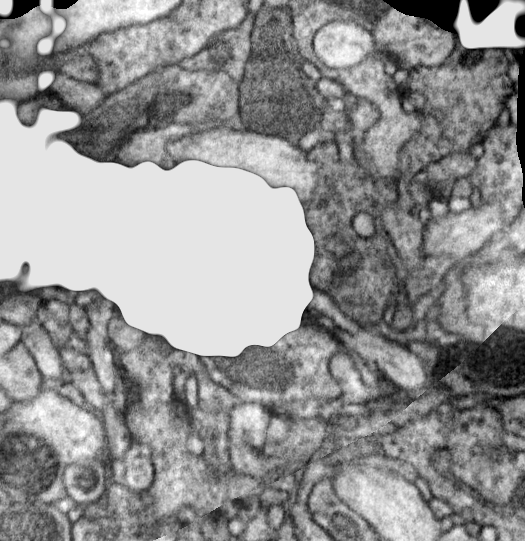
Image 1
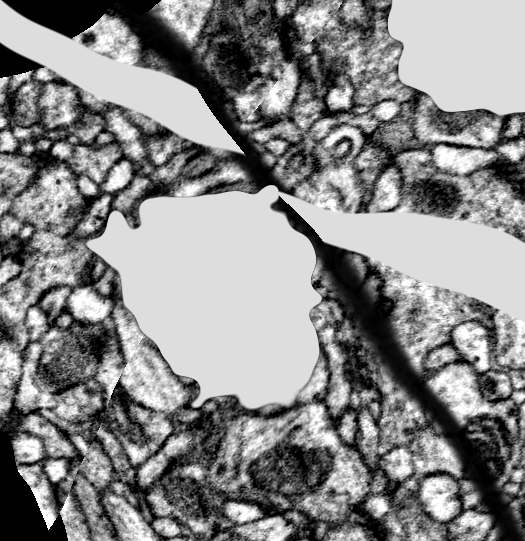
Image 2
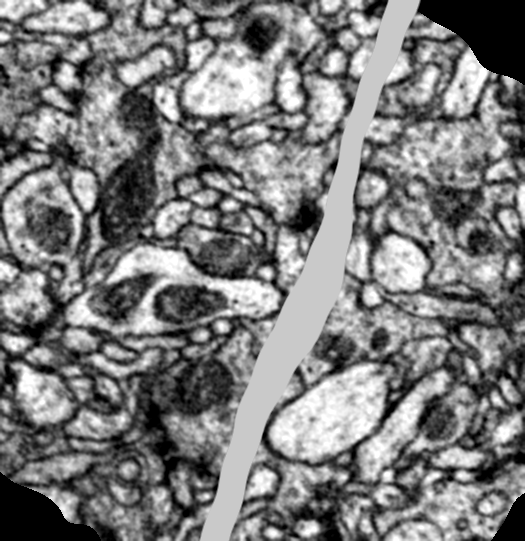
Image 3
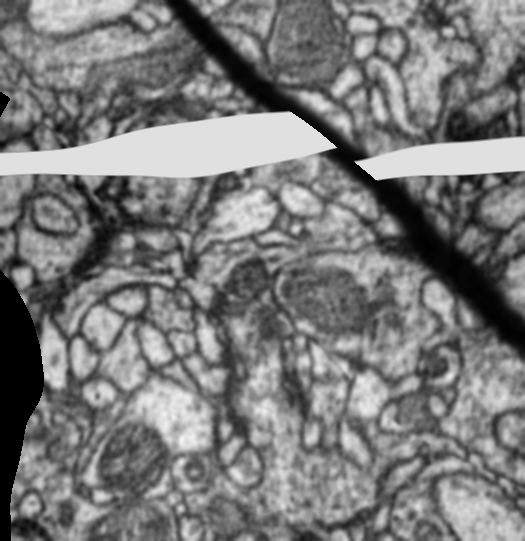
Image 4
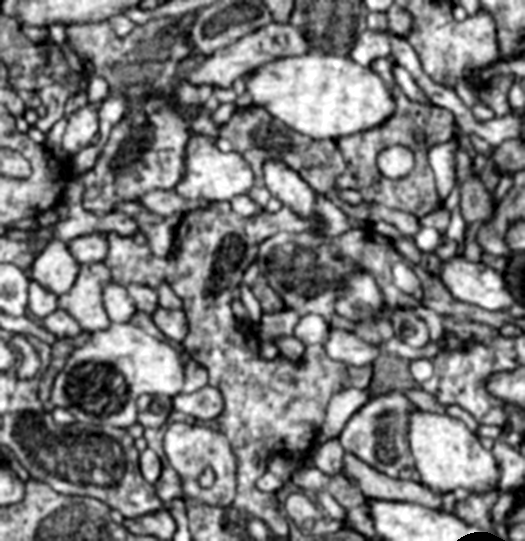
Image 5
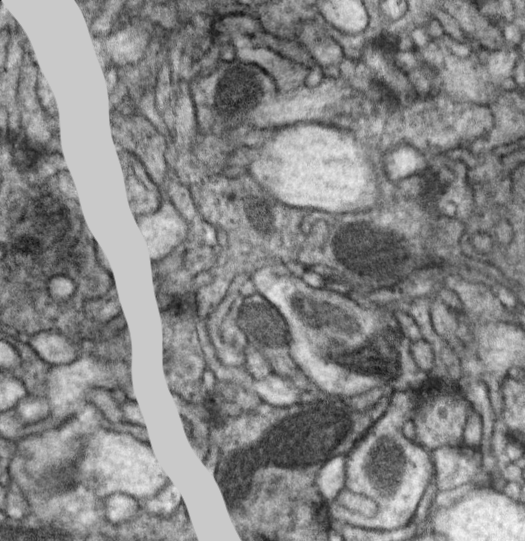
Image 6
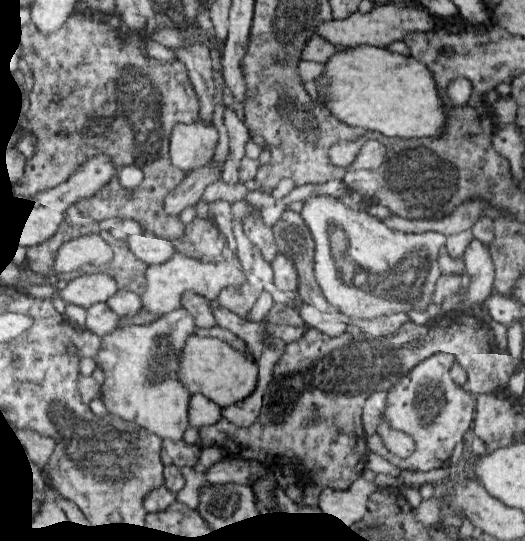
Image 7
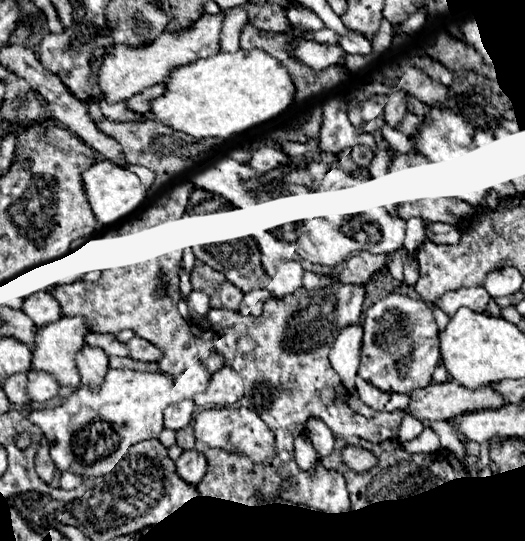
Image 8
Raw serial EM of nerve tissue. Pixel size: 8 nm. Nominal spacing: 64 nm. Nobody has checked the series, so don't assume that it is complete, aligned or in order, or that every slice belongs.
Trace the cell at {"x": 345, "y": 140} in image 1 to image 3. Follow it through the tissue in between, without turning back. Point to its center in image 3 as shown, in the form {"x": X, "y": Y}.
{"x": 262, "y": 480}

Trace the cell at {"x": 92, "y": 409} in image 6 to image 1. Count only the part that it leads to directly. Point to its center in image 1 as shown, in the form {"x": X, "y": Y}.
{"x": 35, "y": 337}

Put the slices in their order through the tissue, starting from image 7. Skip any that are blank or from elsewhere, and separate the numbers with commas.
7, 6, 3, 8, 2, 5, 4, 1

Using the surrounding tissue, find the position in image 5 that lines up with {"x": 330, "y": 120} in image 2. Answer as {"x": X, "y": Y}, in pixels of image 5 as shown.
{"x": 439, "y": 326}

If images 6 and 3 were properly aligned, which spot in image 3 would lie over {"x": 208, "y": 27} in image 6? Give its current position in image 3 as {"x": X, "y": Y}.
{"x": 495, "y": 450}

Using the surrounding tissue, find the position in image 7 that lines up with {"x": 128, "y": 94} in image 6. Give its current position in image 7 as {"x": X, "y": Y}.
{"x": 181, "y": 0}

